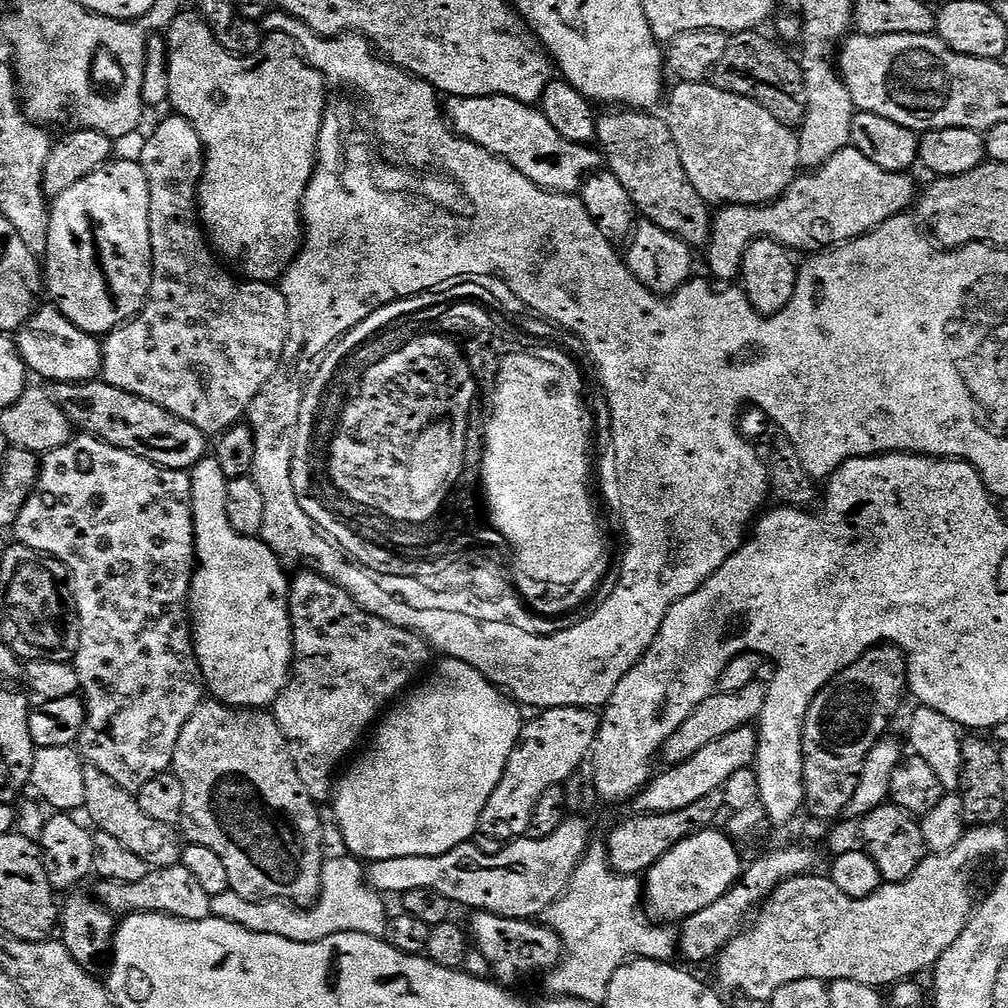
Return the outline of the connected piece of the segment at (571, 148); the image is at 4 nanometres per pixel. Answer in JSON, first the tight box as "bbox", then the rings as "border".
{"bbox":[446,96,602,194],"border":[[[454,96],[447,101],[446,119],[453,132],[462,140],[469,140],[492,152],[510,166],[517,168],[526,178],[530,178],[539,188],[547,192],[565,194],[579,193],[584,181],[602,168],[602,156],[595,147],[578,142],[570,142],[570,138],[562,138],[550,122],[540,113],[539,107],[523,104],[509,96]]]}

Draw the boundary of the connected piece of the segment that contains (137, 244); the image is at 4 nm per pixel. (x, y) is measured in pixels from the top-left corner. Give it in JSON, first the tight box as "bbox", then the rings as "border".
{"bbox":[46,159,152,338],"border":[[[113,159],[103,164],[97,172],[82,178],[82,182],[74,182],[70,190],[66,190],[61,196],[51,201],[50,211],[52,217],[48,223],[48,239],[46,241],[46,253],[48,252],[48,264],[46,260],[46,292],[52,295],[51,303],[62,313],[74,326],[78,326],[83,332],[100,338],[105,334],[113,332],[115,328],[138,315],[148,300],[148,291],[152,285],[152,243],[150,242],[150,186],[144,173],[144,167],[134,162]]]}

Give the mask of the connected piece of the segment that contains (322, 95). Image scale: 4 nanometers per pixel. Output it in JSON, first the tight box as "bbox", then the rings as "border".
{"bbox":[166,10,330,282],"border":[[[192,10],[183,11],[180,16],[174,18],[166,31],[168,41],[168,69],[170,70],[170,94],[168,104],[175,115],[181,116],[200,135],[200,141],[204,144],[204,174],[200,177],[198,189],[198,207],[202,227],[215,251],[229,265],[237,264],[243,275],[250,280],[262,280],[276,282],[288,271],[288,267],[296,261],[304,238],[304,225],[302,223],[302,205],[304,195],[308,189],[308,183],[316,170],[316,147],[322,130],[324,114],[330,99],[330,93],[325,78],[316,68],[310,67],[308,61],[300,54],[300,48],[290,38],[290,34],[281,32],[269,32],[260,41],[260,48],[252,56],[236,56],[230,50],[226,50],[218,42],[216,33],[212,31],[208,21],[203,16]]]}

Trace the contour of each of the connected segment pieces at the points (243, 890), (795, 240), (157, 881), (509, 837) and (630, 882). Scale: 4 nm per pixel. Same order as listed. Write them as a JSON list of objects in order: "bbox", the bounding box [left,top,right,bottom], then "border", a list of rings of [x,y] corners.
[{"bbox":[171,698,324,906],"border":[[[215,698],[205,699],[186,726],[182,726],[171,771],[186,790],[183,839],[188,844],[206,846],[222,858],[230,873],[231,891],[247,900],[286,900],[297,906],[315,904],[324,885],[324,824],[316,809],[317,801],[310,798],[310,790],[298,778],[292,752],[271,711],[233,708]]]},{"bbox":[706,146,918,282],"border":[[[849,146],[838,150],[838,154],[834,154],[834,158],[830,158],[830,162],[820,168],[797,175],[795,182],[770,204],[730,204],[721,207],[715,213],[712,236],[706,245],[708,268],[713,272],[711,275],[720,282],[735,281],[740,275],[740,261],[755,240],[776,240],[789,250],[805,248],[805,253],[808,254],[823,252],[833,245],[857,240],[859,236],[872,232],[890,218],[907,213],[917,203],[918,187],[916,188],[910,177],[908,172],[882,170],[882,166],[870,162],[866,154]]]},{"bbox":[94,863,212,920],"border":[[[183,863],[173,868],[149,870],[146,878],[138,882],[114,882],[100,880],[94,889],[95,895],[109,912],[123,918],[133,916],[136,912],[153,912],[163,916],[173,916],[179,920],[207,920],[212,916],[212,897],[202,890],[202,885],[186,870]]]},{"bbox":[479,708,600,842],"border":[[[550,708],[541,711],[533,720],[529,719],[524,725],[524,729],[520,732],[520,740],[514,746],[514,750],[510,754],[510,762],[506,762],[506,770],[502,774],[502,778],[498,782],[498,786],[494,790],[494,794],[490,794],[490,798],[486,802],[486,806],[480,815],[479,835],[485,836],[488,840],[504,840],[500,842],[511,842],[528,836],[528,827],[530,826],[530,818],[534,814],[534,806],[538,806],[538,798],[542,798],[542,794],[546,794],[546,790],[563,785],[563,780],[568,780],[580,768],[580,763],[589,759],[592,747],[596,745],[596,736],[600,732],[600,716],[591,708]]]},{"bbox":[542,842,678,1006],"border":[[[604,842],[589,843],[564,895],[547,908],[542,920],[559,934],[565,950],[564,959],[547,973],[549,993],[585,1000],[594,1006],[603,1005],[610,978],[624,964],[637,958],[668,962],[678,952],[677,933],[675,936],[668,929],[671,927],[653,922],[642,903],[641,877],[614,872]]]}]

